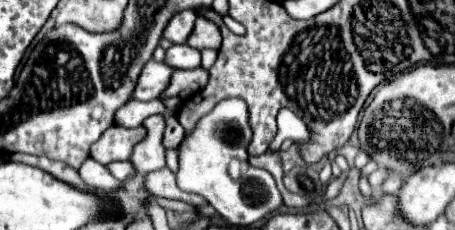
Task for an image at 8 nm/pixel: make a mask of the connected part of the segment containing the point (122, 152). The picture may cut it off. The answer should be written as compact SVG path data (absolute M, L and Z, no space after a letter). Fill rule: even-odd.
M110 126L98 142L92 144L90 156L100 164L110 164L118 160L128 160L132 156L134 146L146 138L146 128L124 128L124 126Z

